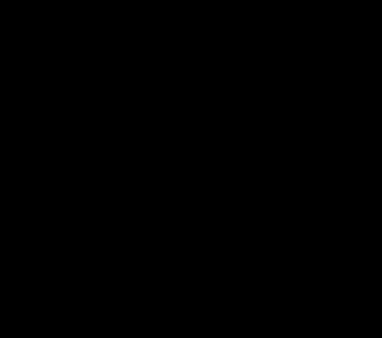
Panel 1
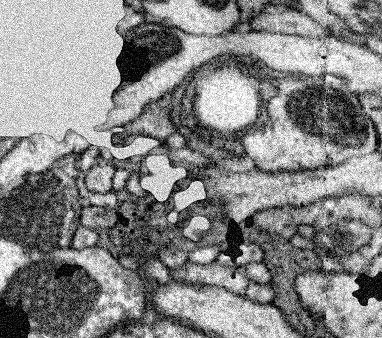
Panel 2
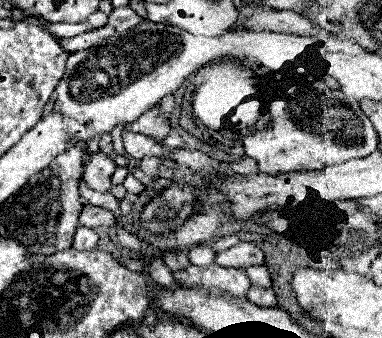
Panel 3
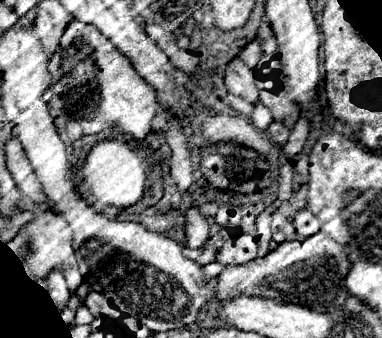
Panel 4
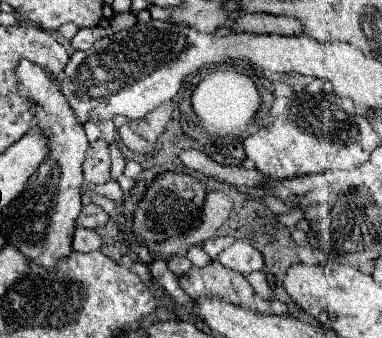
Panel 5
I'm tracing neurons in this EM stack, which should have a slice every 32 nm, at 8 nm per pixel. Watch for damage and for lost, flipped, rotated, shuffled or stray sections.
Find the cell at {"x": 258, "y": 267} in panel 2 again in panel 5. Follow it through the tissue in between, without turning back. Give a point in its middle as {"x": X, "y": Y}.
{"x": 259, "y": 281}

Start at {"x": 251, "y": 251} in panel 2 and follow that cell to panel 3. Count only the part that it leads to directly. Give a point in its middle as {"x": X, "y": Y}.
{"x": 244, "y": 255}

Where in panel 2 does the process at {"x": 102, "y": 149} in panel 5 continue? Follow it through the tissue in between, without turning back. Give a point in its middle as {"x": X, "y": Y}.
{"x": 100, "y": 178}

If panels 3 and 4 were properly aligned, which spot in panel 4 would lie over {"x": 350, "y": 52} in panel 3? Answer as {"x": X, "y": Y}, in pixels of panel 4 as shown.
{"x": 9, "y": 92}

